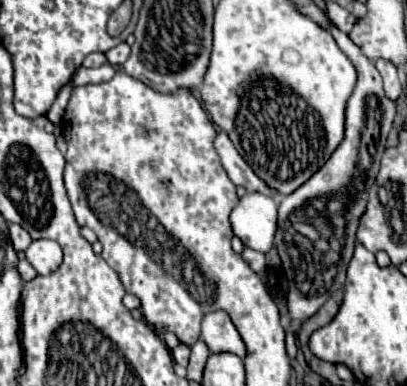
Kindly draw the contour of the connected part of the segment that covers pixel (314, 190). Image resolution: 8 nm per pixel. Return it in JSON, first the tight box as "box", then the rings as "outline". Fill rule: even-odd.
{"box":[275,24,389,358],"outline":[[[329,24],[329,32],[335,38],[337,46],[347,54],[347,58],[357,68],[359,80],[357,80],[357,86],[355,86],[349,102],[347,102],[343,142],[331,154],[327,164],[323,164],[323,168],[319,168],[319,172],[315,172],[315,176],[311,176],[311,180],[307,180],[295,192],[285,196],[279,204],[275,246],[279,250],[285,276],[289,278],[287,308],[289,308],[291,322],[285,328],[289,358],[295,358],[295,352],[297,352],[295,334],[297,334],[299,326],[307,318],[311,318],[331,298],[331,294],[337,292],[345,282],[345,272],[347,272],[347,266],[349,266],[349,260],[351,260],[353,248],[355,248],[355,230],[359,226],[359,216],[365,210],[367,194],[375,182],[375,176],[379,172],[379,160],[381,160],[381,152],[371,152],[371,164],[361,166],[359,146],[361,146],[363,128],[367,126],[365,102],[367,102],[367,98],[373,98],[373,96],[377,100],[389,100],[383,92],[383,82],[381,82],[381,76],[379,76],[375,64],[367,56],[363,56],[361,48],[333,24]],[[329,206],[343,206],[343,214],[331,212]],[[293,222],[301,222],[303,226],[311,228],[313,232],[319,232],[319,240],[313,238],[309,242],[297,242],[299,236],[301,238],[305,238],[305,236],[295,230]],[[341,222],[345,222],[345,226]]]}

